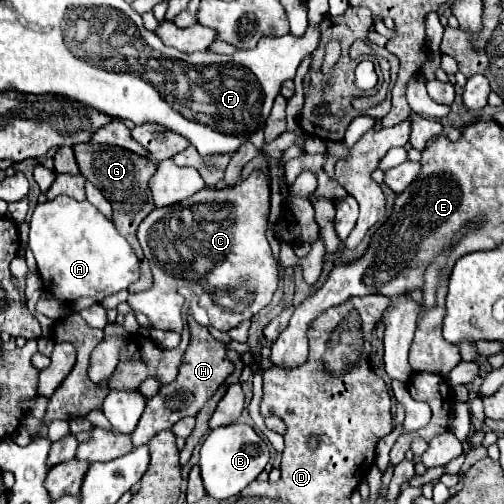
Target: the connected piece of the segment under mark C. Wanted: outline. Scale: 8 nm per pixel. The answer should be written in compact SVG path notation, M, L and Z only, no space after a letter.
M251 172L245 180L237 182L231 188L223 190L203 188L183 202L165 208L155 208L137 228L139 244L153 272L153 286L145 292L129 294L127 298L129 306L137 312L143 312L153 328L181 332L183 330L181 308L185 304L183 288L189 288L199 298L199 306L207 310L211 326L217 330L227 332L237 324L241 324L243 320L253 318L261 308L265 308L271 302L279 282L277 262L265 236L269 218L269 200L271 200L269 180L265 178L263 172Z

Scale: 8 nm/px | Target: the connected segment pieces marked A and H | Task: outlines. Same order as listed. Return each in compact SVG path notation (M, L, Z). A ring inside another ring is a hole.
M57 196L55 200L37 204L29 220L29 242L27 244L37 260L37 268L39 268L45 290L55 294L55 298L67 304L75 302L81 296L93 296L101 302L109 294L127 290L127 286L139 278L139 260L135 252L131 250L127 240L123 240L121 234L115 230L113 222L103 218L99 210L91 206L87 200L77 202L69 196Z
M187 314L187 324L189 324L189 330L191 330L191 342L189 342L189 346L183 354L179 374L171 384L161 386L159 392L147 402L145 412L143 412L135 432L131 434L135 446L147 444L157 432L169 430L177 420L181 420L185 416L197 416L197 412L203 408L203 404L215 394L215 390L225 382L225 378L235 368L233 362L225 354L225 344L223 342L215 340L205 326L195 324L191 314Z

